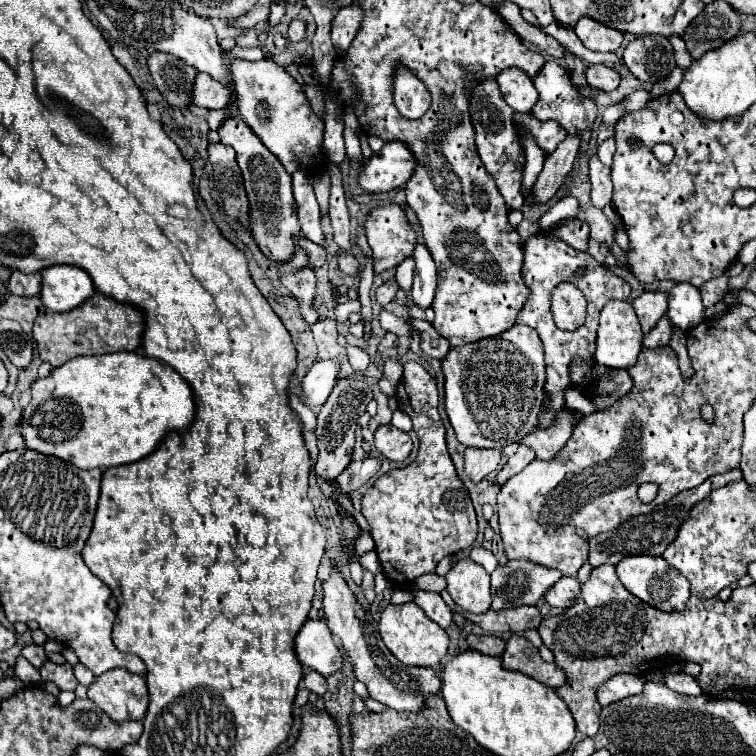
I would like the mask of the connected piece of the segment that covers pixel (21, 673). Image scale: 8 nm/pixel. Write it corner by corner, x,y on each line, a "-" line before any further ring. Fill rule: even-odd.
23,656
17,658
15,662
15,676
25,682
25,684
39,684
41,682
41,676
39,676
39,670
33,668

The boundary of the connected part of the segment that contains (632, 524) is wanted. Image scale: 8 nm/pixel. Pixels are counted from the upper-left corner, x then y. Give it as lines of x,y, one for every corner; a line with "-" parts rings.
733,470
733,472
727,472
727,474
711,476
703,484
699,484
697,488
679,492
667,504
661,504
661,508
655,508
649,514
643,514
643,516
635,516
635,518
625,520
615,532
605,532
601,536
595,536
593,540
589,540
589,564
593,568
597,568
601,564
613,564
613,566
617,566
625,556
633,556
633,554
661,556
663,550
677,538
677,532
679,532
681,522
689,518
689,510
695,504
699,504
701,500
705,500
713,490
723,488
729,482
735,482
735,480
743,480
743,472
741,470

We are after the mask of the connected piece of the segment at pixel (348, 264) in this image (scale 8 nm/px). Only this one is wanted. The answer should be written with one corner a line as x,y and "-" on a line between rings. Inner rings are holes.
341,254
341,256
339,256
339,268
341,268
345,274
355,276
357,270
359,270
359,264
357,264
357,260
355,260
351,254

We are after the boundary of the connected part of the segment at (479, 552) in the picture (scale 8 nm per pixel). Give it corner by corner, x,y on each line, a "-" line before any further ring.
471,548
471,554
469,554
477,564
481,564
483,568
495,568
497,566
497,560
495,556
491,554
491,550
485,550
485,548

